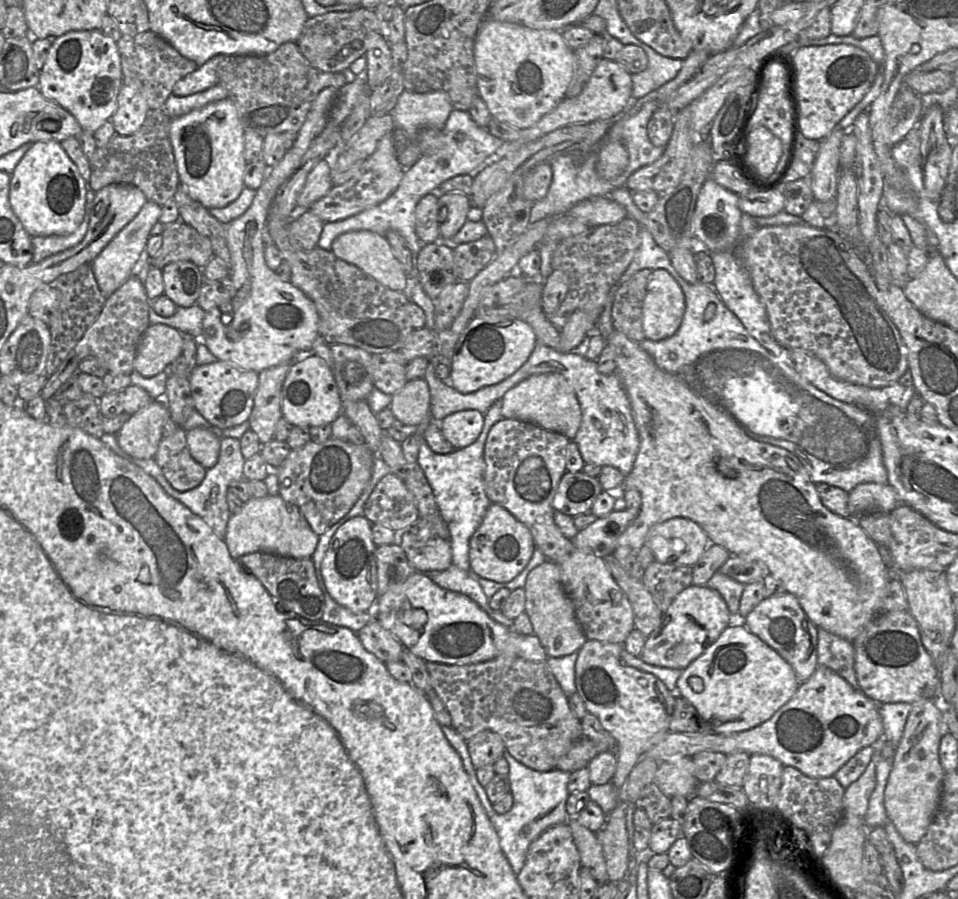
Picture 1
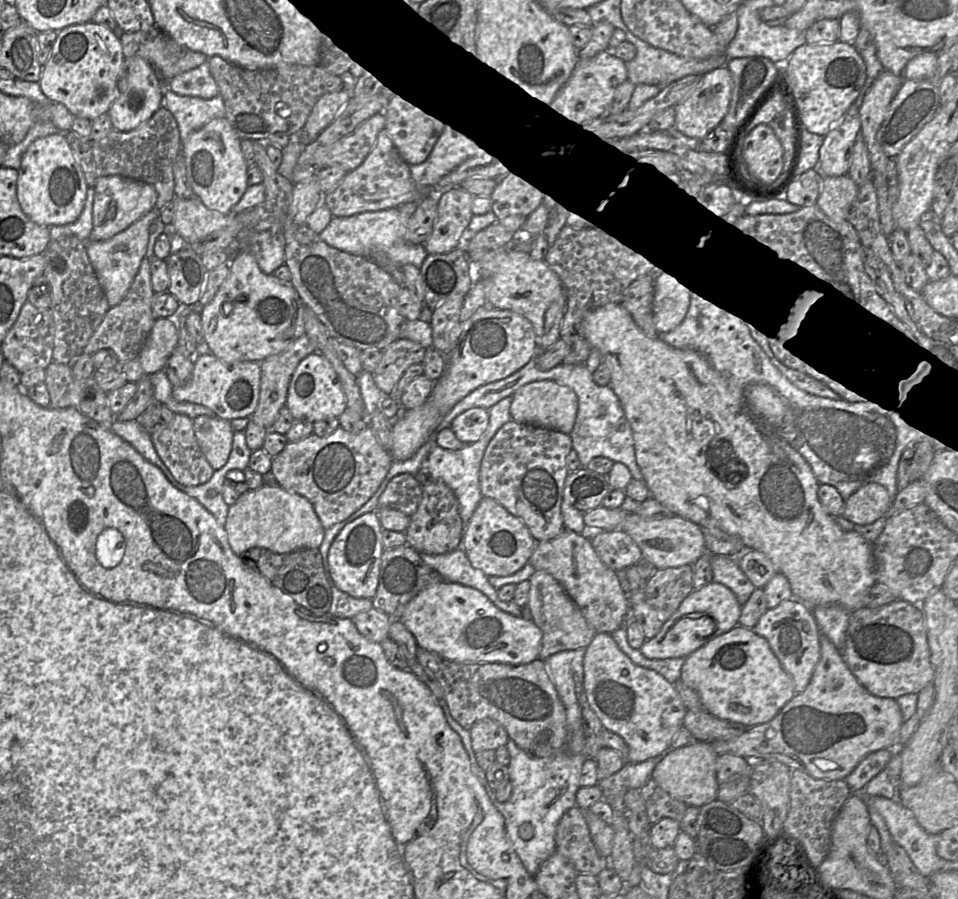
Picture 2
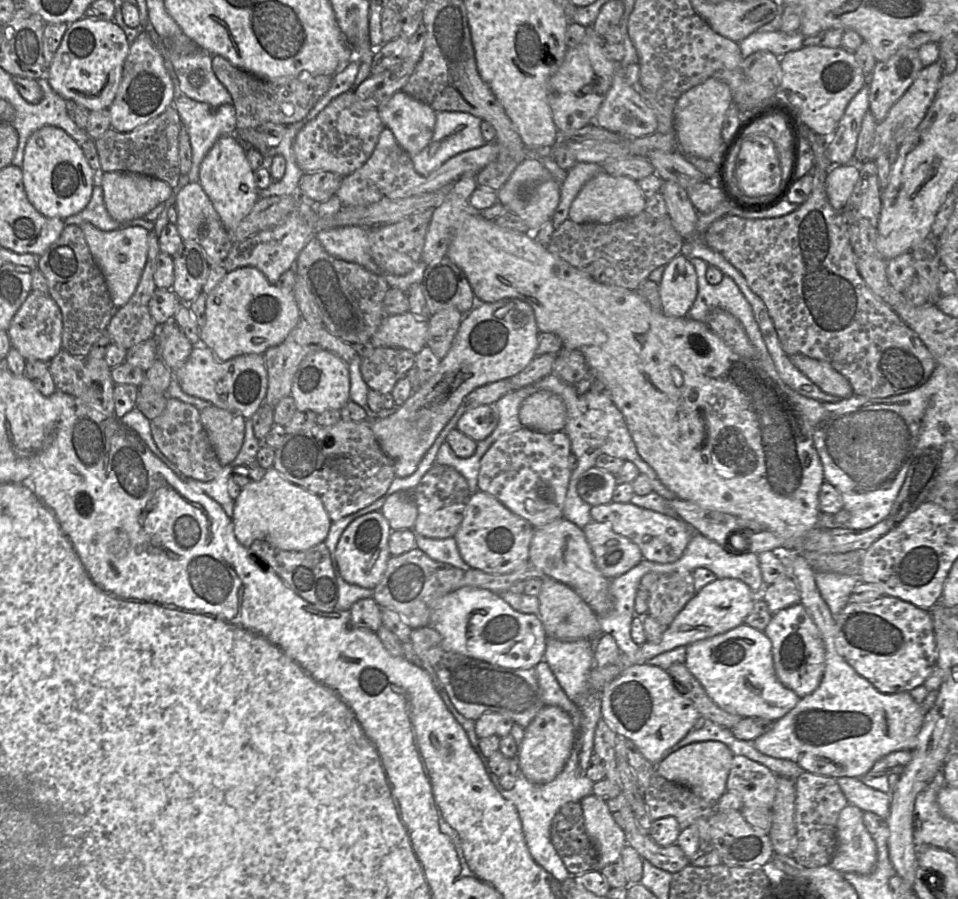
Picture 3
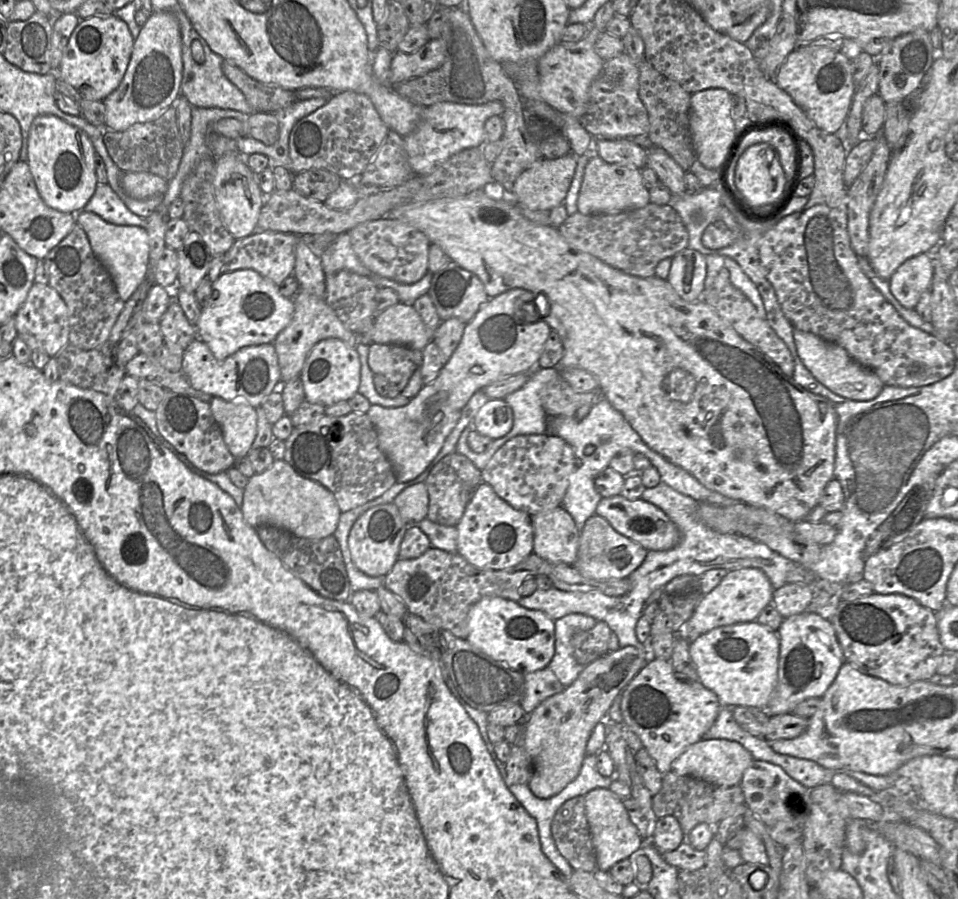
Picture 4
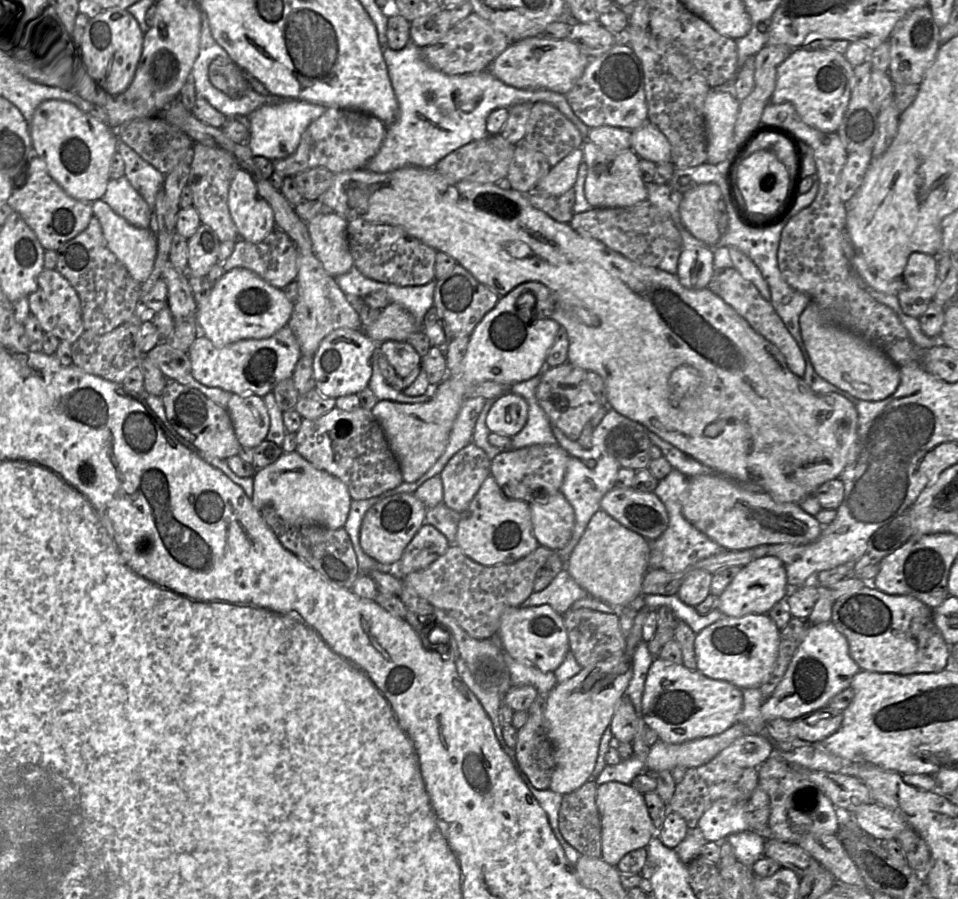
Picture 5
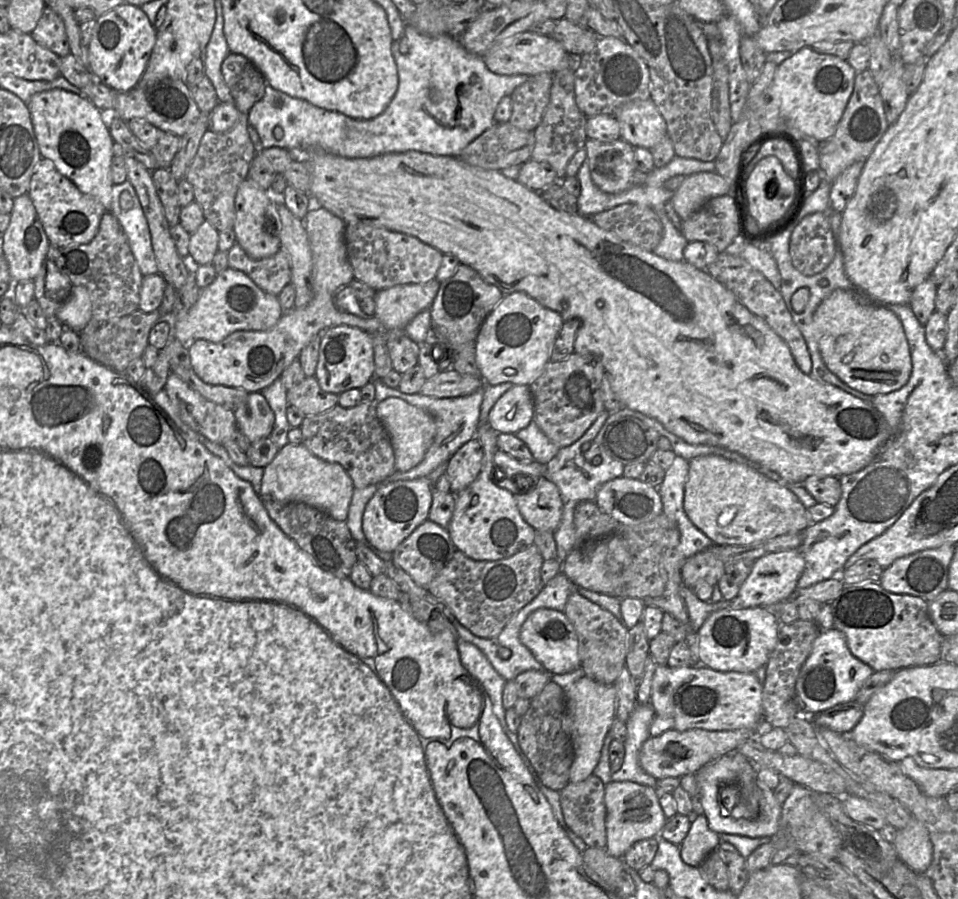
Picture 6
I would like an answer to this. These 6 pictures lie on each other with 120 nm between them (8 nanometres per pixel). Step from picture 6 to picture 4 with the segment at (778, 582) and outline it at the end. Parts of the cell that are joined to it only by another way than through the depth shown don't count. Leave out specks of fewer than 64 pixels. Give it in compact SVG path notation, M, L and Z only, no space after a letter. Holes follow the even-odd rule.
M758 568L728 572L716 588L701 598L692 617L680 628L678 636L693 642L715 628L755 621L763 609L772 603L774 591L769 578Z

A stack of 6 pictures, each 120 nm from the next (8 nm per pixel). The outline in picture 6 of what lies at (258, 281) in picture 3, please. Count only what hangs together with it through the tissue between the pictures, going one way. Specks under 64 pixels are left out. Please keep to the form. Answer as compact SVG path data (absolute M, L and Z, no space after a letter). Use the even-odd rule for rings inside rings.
M227 267L215 276L210 285L200 290L197 301L182 318L173 319L171 337L165 347L159 350L155 364L146 369L142 386L152 397L165 388L171 372L170 358L178 347L196 340L218 343L240 330L266 331L276 325L283 314L278 296L264 292L243 272Z

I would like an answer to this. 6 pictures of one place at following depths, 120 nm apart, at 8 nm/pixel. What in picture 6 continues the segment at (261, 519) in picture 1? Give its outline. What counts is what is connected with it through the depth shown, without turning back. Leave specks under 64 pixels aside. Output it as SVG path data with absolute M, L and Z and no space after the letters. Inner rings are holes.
M288 443L264 467L259 495L280 502L304 503L325 511L335 520L346 521L354 489L352 479L340 464L318 458L302 443Z

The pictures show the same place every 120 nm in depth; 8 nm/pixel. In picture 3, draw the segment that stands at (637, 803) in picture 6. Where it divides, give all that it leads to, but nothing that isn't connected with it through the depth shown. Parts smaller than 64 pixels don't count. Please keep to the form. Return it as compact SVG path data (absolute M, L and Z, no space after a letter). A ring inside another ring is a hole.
M589 794L581 799L580 805L586 833L598 852L598 870L618 862L627 842L624 831L614 820L607 802Z

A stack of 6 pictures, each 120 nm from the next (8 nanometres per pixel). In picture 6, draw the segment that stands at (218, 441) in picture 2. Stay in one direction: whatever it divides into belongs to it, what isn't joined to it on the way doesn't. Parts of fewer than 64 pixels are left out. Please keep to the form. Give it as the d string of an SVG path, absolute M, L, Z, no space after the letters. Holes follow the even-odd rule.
M260 392L249 393L234 411L239 431L253 443L269 437L275 423L275 414Z

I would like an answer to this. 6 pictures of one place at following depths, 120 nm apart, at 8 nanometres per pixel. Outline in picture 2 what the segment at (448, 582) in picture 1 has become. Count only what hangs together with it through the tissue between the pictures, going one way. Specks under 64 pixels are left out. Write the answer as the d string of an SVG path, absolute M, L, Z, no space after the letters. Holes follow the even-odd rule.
M461 548L445 554L419 553L419 555L425 564L436 570L445 581L474 588L483 593L501 611L521 617L522 608L513 601L501 601L498 598L498 591L489 583L489 577L472 567Z

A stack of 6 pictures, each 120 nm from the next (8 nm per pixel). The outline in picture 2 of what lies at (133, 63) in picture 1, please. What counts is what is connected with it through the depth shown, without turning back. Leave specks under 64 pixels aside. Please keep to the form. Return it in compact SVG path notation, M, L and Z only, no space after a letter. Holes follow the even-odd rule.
M155 26L148 30L134 33L125 32L120 35L119 39L125 59L132 56L139 56L146 60L155 70L164 86L164 90L167 88L166 83L172 80L175 76L192 70L209 60L205 54L192 51L185 46L179 45L170 36Z

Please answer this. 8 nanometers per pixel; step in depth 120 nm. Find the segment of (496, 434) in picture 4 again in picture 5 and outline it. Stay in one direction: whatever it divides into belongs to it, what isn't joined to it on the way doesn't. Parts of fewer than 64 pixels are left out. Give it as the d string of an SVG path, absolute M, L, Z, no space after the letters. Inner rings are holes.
M511 391L495 399L486 417L490 432L513 437L525 426L528 419L526 400Z

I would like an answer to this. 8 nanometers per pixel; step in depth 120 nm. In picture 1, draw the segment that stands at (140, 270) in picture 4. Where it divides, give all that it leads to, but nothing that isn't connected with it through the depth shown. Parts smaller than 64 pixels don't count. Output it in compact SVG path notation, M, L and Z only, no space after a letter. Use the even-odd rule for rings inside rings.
M147 200L138 214L108 243L108 245L93 259L91 268L98 287L105 297L109 298L132 275L141 252L146 248L150 231L158 222L162 207Z

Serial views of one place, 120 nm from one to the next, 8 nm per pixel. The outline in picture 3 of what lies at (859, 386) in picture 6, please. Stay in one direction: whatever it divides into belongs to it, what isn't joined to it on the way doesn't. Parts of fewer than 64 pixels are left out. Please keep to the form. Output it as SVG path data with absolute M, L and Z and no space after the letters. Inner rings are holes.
M802 354L791 355L790 360L824 392L840 398L854 395L848 379L829 363Z

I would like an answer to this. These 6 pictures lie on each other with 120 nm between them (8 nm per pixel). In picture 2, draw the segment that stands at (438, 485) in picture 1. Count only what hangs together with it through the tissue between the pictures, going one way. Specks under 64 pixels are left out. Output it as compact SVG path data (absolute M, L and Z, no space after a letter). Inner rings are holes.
M509 396L500 400L489 409L488 427L478 441L472 444L467 444L460 450L449 450L435 446L426 459L425 472L427 476L433 480L444 482L454 493L459 504L459 512L463 523L463 532L478 503L483 497L480 491L479 480L480 468L485 450L497 431L505 423L512 420L510 413L511 403L512 396Z

